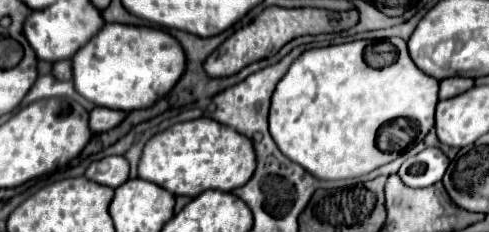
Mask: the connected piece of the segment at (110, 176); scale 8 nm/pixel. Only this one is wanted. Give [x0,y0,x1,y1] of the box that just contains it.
[85,156,129,188]

